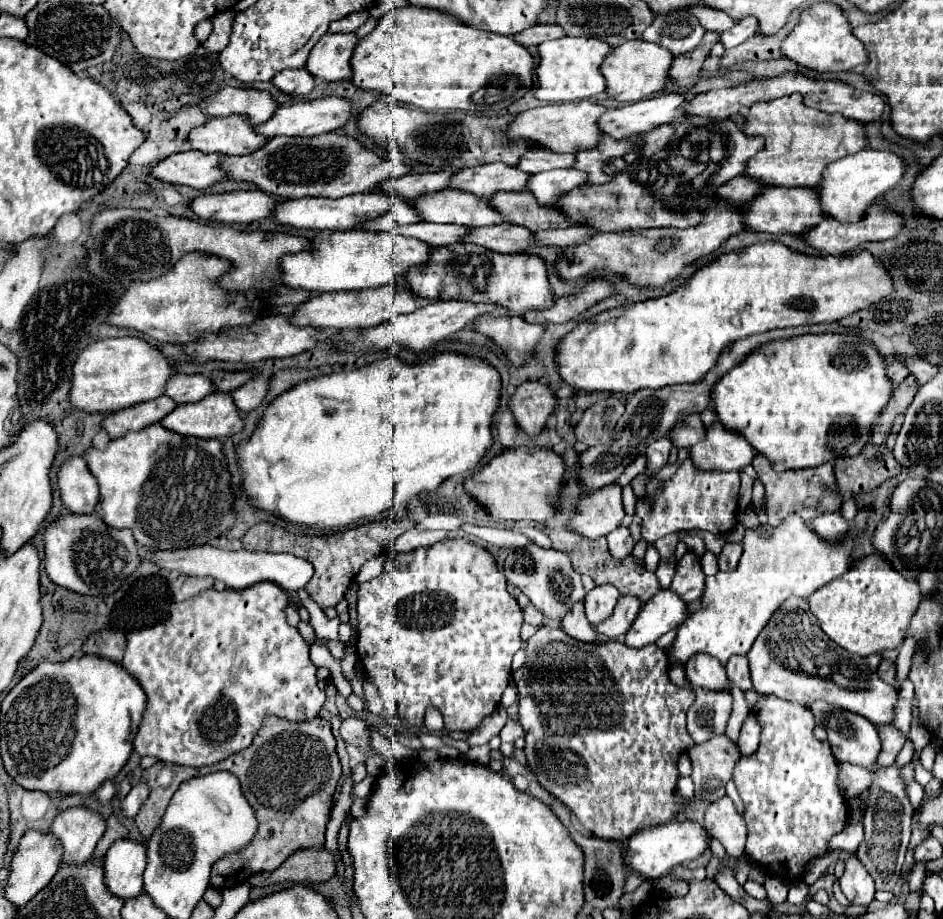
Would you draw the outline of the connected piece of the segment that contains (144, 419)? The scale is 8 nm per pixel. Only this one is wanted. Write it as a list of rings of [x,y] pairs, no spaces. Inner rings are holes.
[[[161,396],[157,400],[147,400],[145,404],[133,404],[133,408],[123,408],[113,414],[109,414],[101,426],[109,434],[109,438],[119,438],[127,432],[141,430],[145,426],[151,426],[159,422],[163,416],[167,416],[177,404],[169,400],[169,396]]]

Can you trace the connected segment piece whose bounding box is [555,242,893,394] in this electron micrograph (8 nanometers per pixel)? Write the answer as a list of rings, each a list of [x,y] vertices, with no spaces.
[[[779,242],[753,244],[743,250],[721,254],[711,264],[699,268],[687,284],[675,292],[605,310],[589,320],[579,322],[565,334],[555,348],[555,364],[563,382],[573,390],[633,394],[641,388],[663,388],[673,384],[699,382],[717,362],[723,348],[751,334],[775,328],[793,328],[805,324],[837,322],[893,292],[893,280],[887,270],[869,254],[855,256],[805,256],[789,250]]]

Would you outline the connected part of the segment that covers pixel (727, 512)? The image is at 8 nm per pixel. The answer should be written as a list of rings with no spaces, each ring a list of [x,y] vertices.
[[[687,460],[677,468],[673,478],[659,482],[649,476],[645,496],[651,502],[649,514],[643,518],[643,538],[653,544],[655,540],[683,530],[707,530],[711,534],[725,534],[737,524],[737,494],[739,472],[701,472]]]

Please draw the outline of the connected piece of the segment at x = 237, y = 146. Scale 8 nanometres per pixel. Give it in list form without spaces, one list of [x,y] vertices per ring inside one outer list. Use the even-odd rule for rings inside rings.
[[[219,116],[197,126],[187,136],[193,150],[215,152],[223,156],[243,156],[261,148],[267,140],[259,136],[245,116]]]

